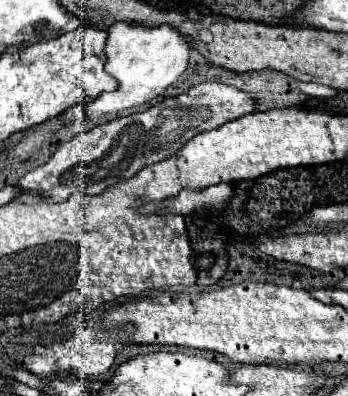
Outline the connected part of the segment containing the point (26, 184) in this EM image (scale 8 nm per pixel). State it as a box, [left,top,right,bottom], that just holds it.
[17,81,255,201]

